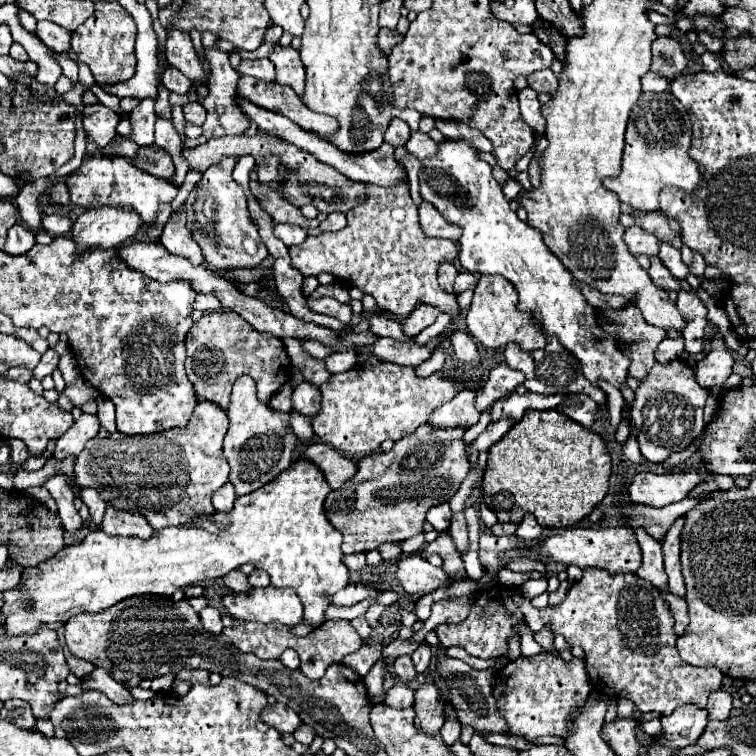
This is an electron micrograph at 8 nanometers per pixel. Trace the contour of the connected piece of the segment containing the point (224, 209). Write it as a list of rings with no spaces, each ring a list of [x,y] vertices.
[[[222,158],[218,164],[210,166],[200,184],[194,186],[186,200],[188,228],[194,240],[200,244],[206,264],[212,270],[218,268],[256,268],[268,250],[258,234],[256,224],[250,224],[248,202],[244,190],[232,180],[232,170],[236,166],[234,158]]]

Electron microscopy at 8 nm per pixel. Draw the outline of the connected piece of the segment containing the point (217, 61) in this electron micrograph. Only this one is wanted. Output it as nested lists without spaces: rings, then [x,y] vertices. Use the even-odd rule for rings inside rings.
[[[216,46],[206,48],[206,58],[210,62],[210,68],[214,68],[214,72],[210,72],[208,76],[208,95],[200,99],[197,91],[184,95],[170,92],[169,102],[172,106],[183,106],[189,102],[198,102],[207,110],[207,120],[202,126],[204,136],[206,138],[218,138],[218,136],[236,136],[236,134],[244,134],[244,130],[250,126],[250,120],[246,118],[246,114],[238,108],[236,102],[236,82],[240,78],[240,74],[230,66],[228,62],[228,52],[218,50]]]

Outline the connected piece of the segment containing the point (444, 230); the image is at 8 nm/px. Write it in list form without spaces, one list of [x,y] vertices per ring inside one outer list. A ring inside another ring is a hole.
[[[422,202],[418,210],[420,210],[420,224],[422,224],[422,230],[426,232],[426,236],[448,238],[448,240],[454,240],[454,242],[460,240],[460,236],[462,236],[460,228],[446,222],[430,202]]]

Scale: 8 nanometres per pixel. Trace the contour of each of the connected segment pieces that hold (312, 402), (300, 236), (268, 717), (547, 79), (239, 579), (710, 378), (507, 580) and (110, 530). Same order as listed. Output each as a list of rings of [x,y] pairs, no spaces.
[[[302,382],[298,388],[294,388],[292,408],[296,412],[312,418],[314,412],[320,408],[320,390],[318,390],[318,386],[314,386],[310,382]]]
[[[274,224],[274,234],[286,244],[286,246],[294,246],[294,244],[302,244],[308,236],[308,232],[300,226],[292,226],[292,224]]]
[[[286,704],[266,706],[262,710],[262,720],[270,726],[274,726],[280,734],[294,734],[296,728],[302,724],[298,714],[292,712],[292,708],[286,708]]]
[[[552,70],[534,72],[526,80],[528,80],[528,86],[532,86],[532,90],[536,90],[536,92],[554,94],[558,90],[558,80],[556,80],[556,74]]]
[[[232,570],[224,576],[224,584],[230,588],[230,592],[248,592],[252,586],[248,584],[248,576],[240,570]]]
[[[718,332],[716,338],[712,340],[712,344],[710,344],[710,352],[706,354],[706,358],[696,364],[698,384],[704,386],[704,388],[724,386],[724,382],[732,374],[732,364],[734,364],[732,352],[726,350],[724,340],[722,340],[722,336]]]
[[[502,569],[498,573],[499,582],[508,587],[521,587],[521,585],[532,577],[532,572],[520,573],[512,572],[508,569]]]
[[[106,504],[106,512],[98,528],[108,536],[128,536],[128,538],[142,538],[142,540],[154,536],[154,528],[148,524],[144,514],[118,510],[112,504]]]

